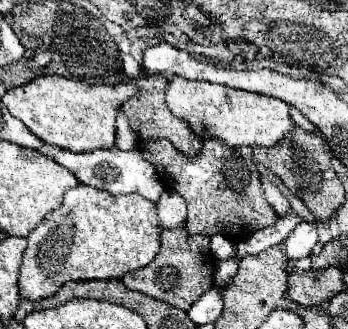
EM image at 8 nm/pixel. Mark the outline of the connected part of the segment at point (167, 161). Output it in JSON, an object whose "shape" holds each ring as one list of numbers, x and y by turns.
{"shape":[[163,138,141,144,139,152,155,166,163,186,179,192,187,200,189,216,185,224,191,234,227,234,233,242,241,242,241,234,249,236,251,232,267,228,279,220,265,200,259,172,253,168,253,162,249,160,247,164,239,150,229,148,223,140,203,140,203,148,197,156,185,156]]}

